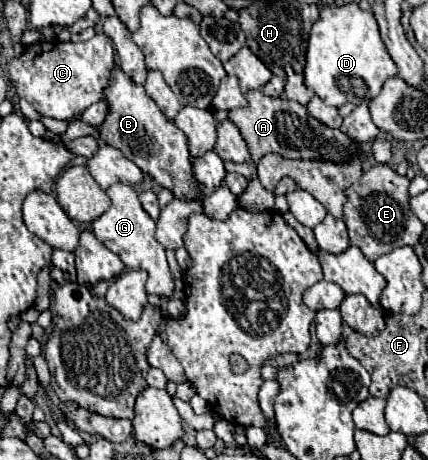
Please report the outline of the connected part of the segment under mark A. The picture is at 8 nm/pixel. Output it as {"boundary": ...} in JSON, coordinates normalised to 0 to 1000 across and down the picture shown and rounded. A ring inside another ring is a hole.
{"boundary":[[[577,198],[572,215],[582,220],[577,233],[540,237],[535,263],[554,272],[563,285],[582,333],[586,354],[605,354],[619,333],[652,333],[680,346],[764,346],[764,350],[806,350],[829,328],[829,307],[815,302],[792,280],[773,280],[727,254],[727,276],[717,276],[717,237],[689,220],[657,215],[657,211],[624,211],[610,198]],[[694,280],[694,285],[689,285]],[[764,311],[764,315],[759,315]]]}

